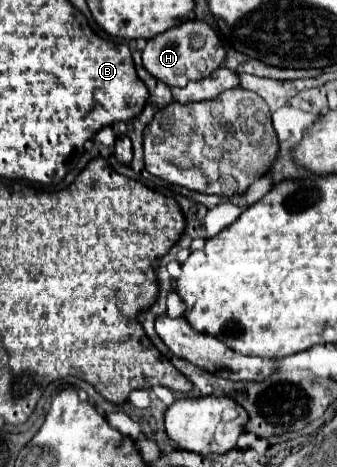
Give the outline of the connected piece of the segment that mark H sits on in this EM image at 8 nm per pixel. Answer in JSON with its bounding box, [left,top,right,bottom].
[142,20,224,86]

